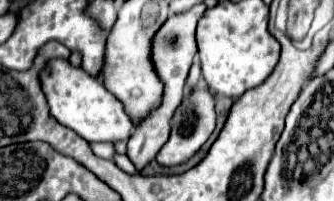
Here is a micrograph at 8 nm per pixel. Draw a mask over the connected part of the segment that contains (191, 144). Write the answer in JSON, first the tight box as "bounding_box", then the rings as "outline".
{"bounding_box":[157,89,217,167],"outline":[[[195,89],[189,95],[185,95],[181,105],[175,109],[175,115],[171,119],[171,135],[169,135],[169,141],[157,153],[157,163],[165,165],[165,167],[173,167],[173,165],[179,165],[179,163],[187,161],[189,157],[193,157],[193,153],[199,151],[199,147],[213,133],[215,117],[217,115],[215,115],[213,91],[209,91],[209,89]]]}

